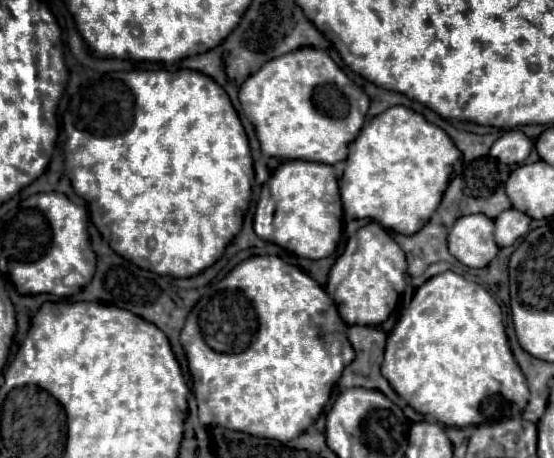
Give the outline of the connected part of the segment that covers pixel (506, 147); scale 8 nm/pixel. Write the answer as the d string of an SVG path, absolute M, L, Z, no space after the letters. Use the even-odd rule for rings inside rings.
M518 129L504 133L490 149L490 155L498 161L504 161L506 165L524 163L524 159L532 151L532 141Z

